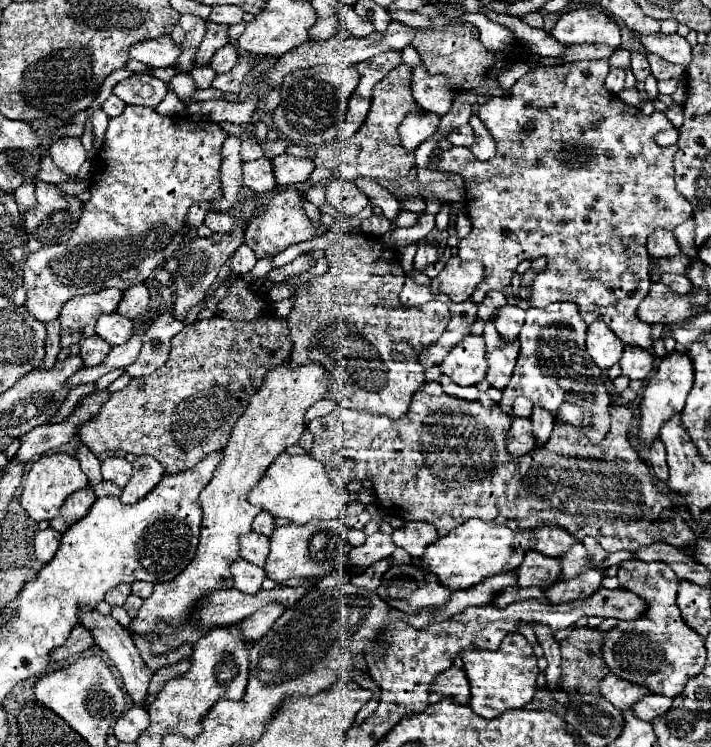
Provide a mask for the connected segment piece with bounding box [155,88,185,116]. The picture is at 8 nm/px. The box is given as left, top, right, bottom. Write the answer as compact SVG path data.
M169 88L167 90L167 94L165 94L165 98L163 98L163 102L155 108L155 112L159 112L159 114L181 114L185 110L185 104L173 94L173 88Z

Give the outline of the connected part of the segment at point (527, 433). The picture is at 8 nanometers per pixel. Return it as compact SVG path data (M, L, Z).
M513 418L513 426L507 434L507 448L513 458L519 458L535 448L531 418Z

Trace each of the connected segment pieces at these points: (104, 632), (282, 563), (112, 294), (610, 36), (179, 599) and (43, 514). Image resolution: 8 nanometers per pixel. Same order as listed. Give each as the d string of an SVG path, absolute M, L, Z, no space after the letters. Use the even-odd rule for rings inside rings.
M95 610L95 614L81 614L81 620L83 620L83 624L89 630L93 630L97 646L107 654L107 658L111 660L111 664L119 670L123 688L129 692L129 696L133 698L133 702L135 704L143 704L145 698L147 698L147 684L149 684L149 678L151 678L151 670L141 660L141 654L139 654L139 650L137 650L137 646L135 646L135 642L131 638L131 634L129 634L129 630L125 630L111 616L101 616L97 610Z
M311 520L303 526L287 524L275 528L271 534L271 550L265 562L265 576L275 582L285 582L291 578L321 578L331 570L343 566L351 544L347 542L347 528L337 520Z
M105 288L95 294L85 294L71 298L59 312L61 324L61 348L77 344L81 338L95 334L95 322L101 314L111 314L117 310L123 292L119 288Z
M579 8L559 18L551 36L561 44L607 44L621 46L619 26L597 8Z
M285 360L281 366L275 366L267 372L263 378L261 388L251 396L247 410L239 418L239 422L233 426L231 438L227 446L223 448L225 458L219 462L217 470L213 472L211 482L203 488L199 502L203 508L203 526L199 536L199 546L189 562L189 566L171 582L155 584L155 592L143 602L139 614L131 622L133 632L153 632L153 622L163 620L171 622L171 626L181 628L173 636L159 636L159 640L153 642L153 652L163 654L173 646L179 646L183 642L193 644L205 630L193 630L189 624L189 612L195 608L197 600L215 588L231 588L231 562L233 558L239 558L239 542L237 538L251 530L251 524L255 516L263 510L259 506L253 506L247 502L247 492L263 478L269 464L285 452L287 446L293 446L299 442L301 434L307 428L305 412L309 406L313 406L317 400L325 398L325 394L331 388L333 378L329 372L313 362L303 366L293 366L291 360Z
M51 454L51 456L41 456L39 460L33 462L31 470L27 472L27 478L25 478L25 486L23 486L23 492L21 492L21 506L29 512L29 516L37 522L41 520L51 520L59 514L59 508L61 504L77 490L81 488L87 488L89 486L89 478L85 478L79 462L75 456L69 456L69 454Z

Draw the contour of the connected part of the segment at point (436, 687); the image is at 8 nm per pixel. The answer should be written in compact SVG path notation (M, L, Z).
M447 668L445 672L441 672L437 676L437 680L431 686L431 692L441 692L445 696L453 696L459 704L467 704L469 702L469 682L467 676L461 668Z

